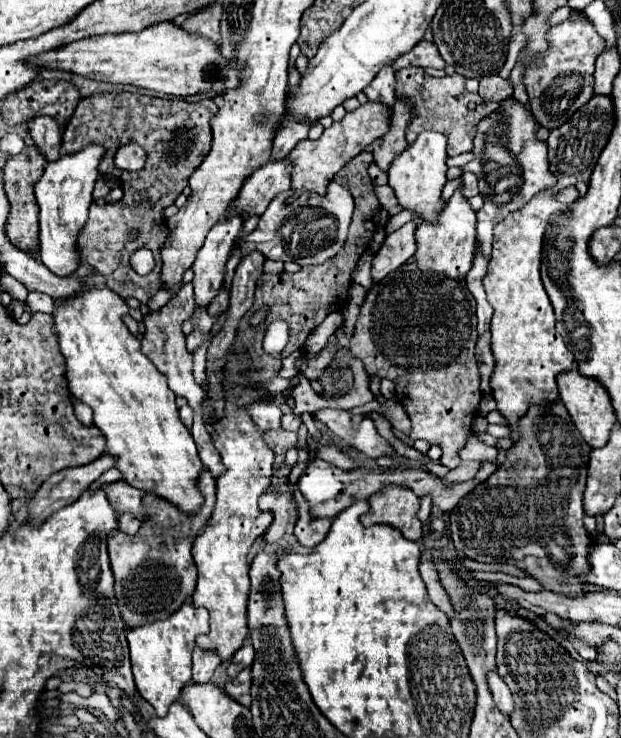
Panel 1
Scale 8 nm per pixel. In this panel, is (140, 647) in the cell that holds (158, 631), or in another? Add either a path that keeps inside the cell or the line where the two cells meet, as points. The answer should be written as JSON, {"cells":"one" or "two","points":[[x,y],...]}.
{"cells":"one","points":[[155,639],[142,650]]}

